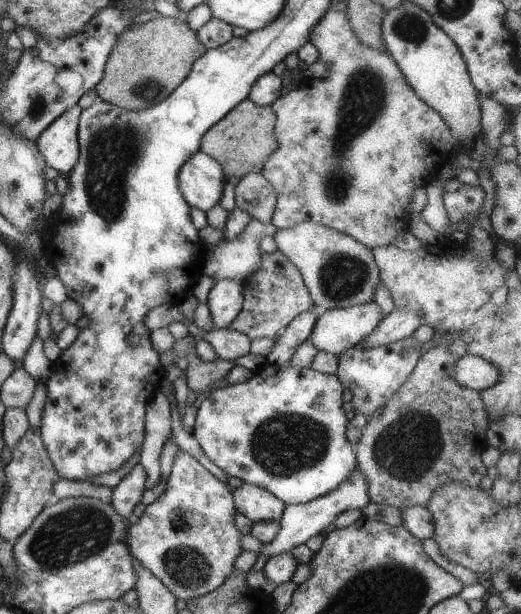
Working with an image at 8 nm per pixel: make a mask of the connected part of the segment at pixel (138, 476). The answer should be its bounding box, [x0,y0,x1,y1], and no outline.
[111,463,145,543]

